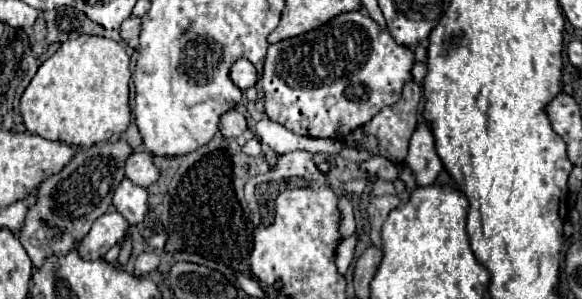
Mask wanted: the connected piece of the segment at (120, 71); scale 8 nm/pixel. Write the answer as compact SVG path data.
M80 35L60 45L60 49L46 59L30 85L20 97L20 113L24 125L30 133L52 141L66 141L76 147L92 147L102 141L124 133L130 125L130 105L128 105L128 85L130 85L130 57L124 47L112 39L96 35Z

